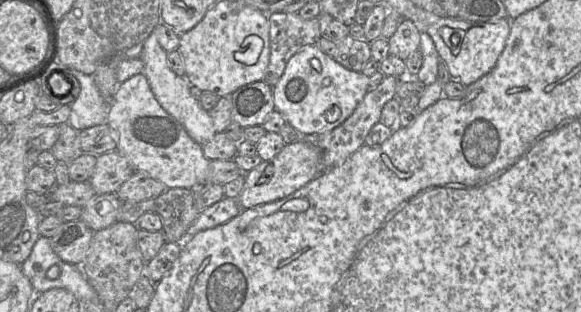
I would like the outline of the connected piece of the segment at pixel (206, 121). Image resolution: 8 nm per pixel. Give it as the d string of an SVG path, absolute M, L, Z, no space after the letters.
M151 32L149 37L144 41L140 58L143 61L144 74L149 82L150 88L163 109L174 117L185 128L189 136L201 146L211 141L217 132L209 111L206 111L201 106L201 101L199 102L193 97L185 76L177 75L169 67L167 52L159 44L154 32Z

